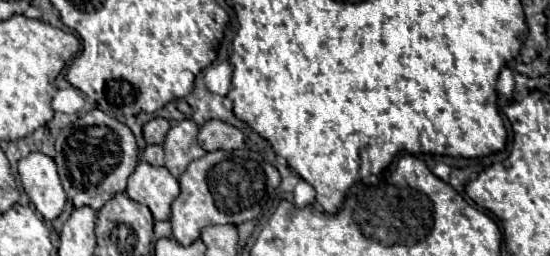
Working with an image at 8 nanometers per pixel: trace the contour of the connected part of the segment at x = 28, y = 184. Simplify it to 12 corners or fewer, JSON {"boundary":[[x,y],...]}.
{"boundary":[[53,158],[19,160],[21,184],[45,220],[65,206]]}

